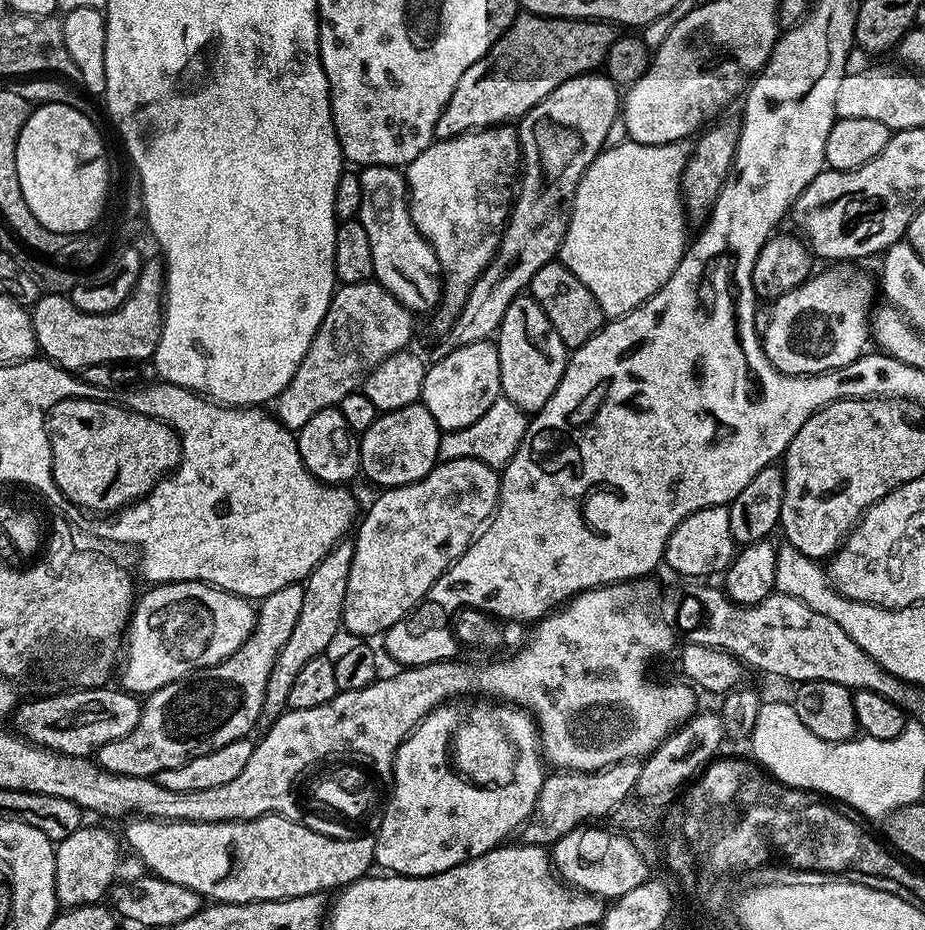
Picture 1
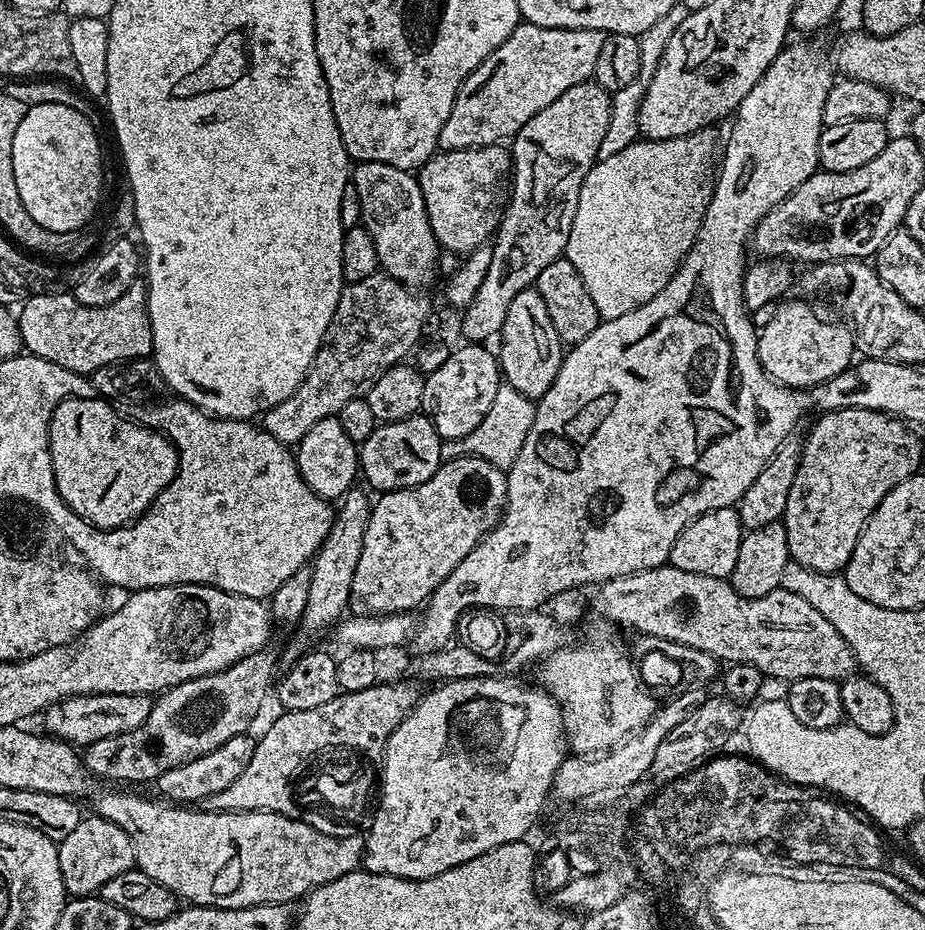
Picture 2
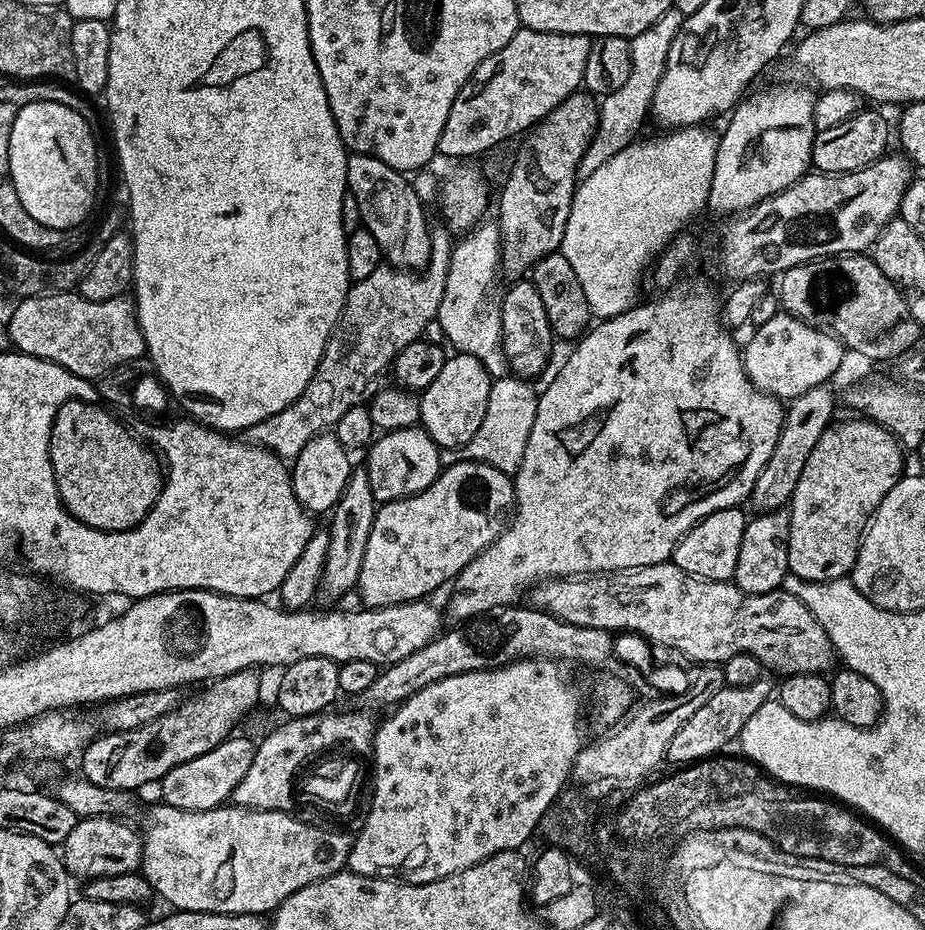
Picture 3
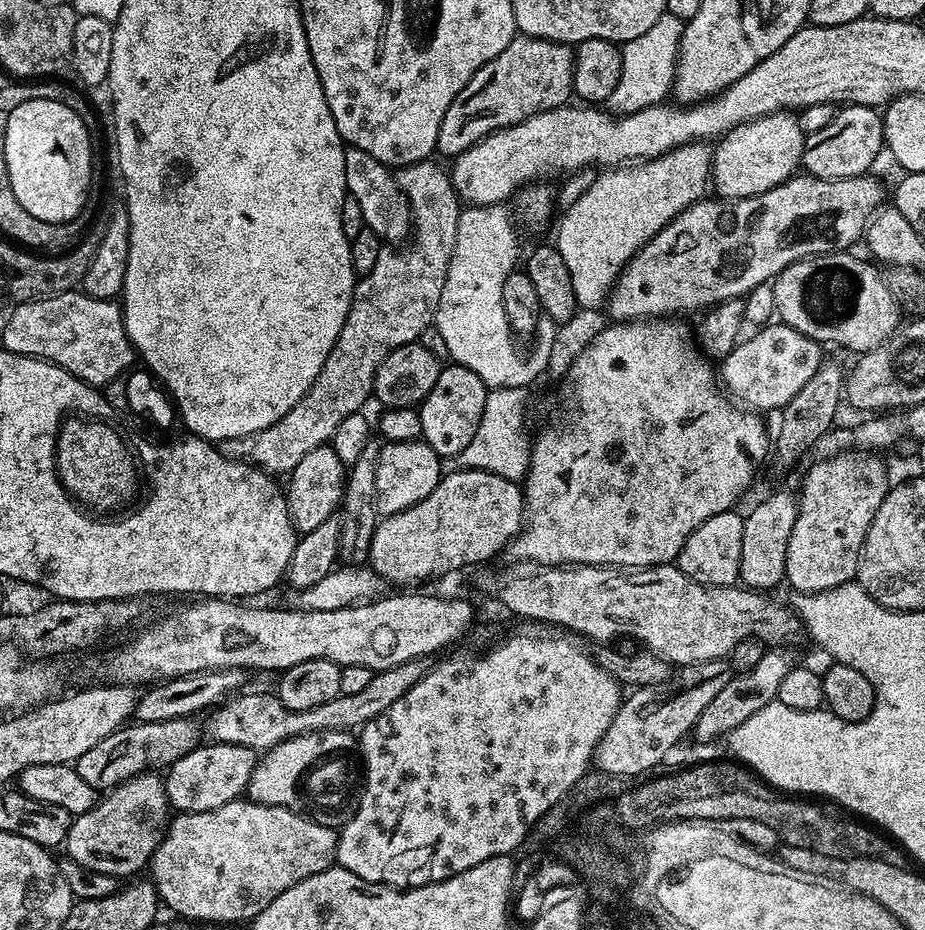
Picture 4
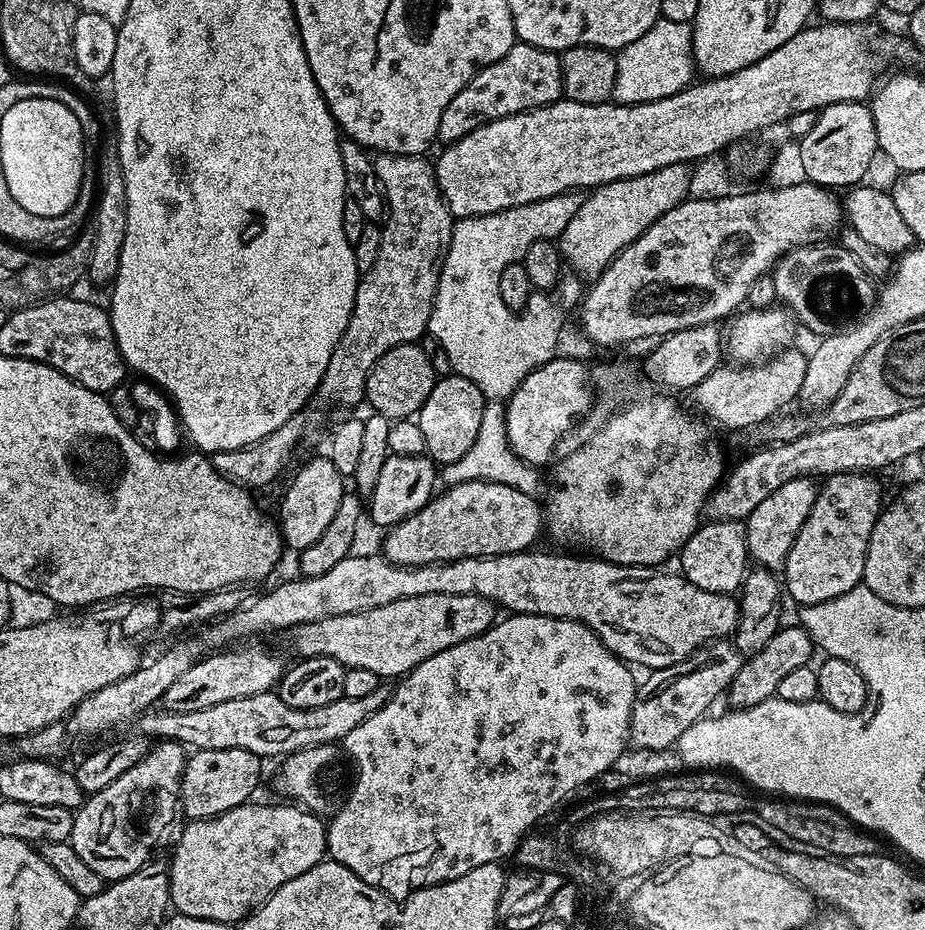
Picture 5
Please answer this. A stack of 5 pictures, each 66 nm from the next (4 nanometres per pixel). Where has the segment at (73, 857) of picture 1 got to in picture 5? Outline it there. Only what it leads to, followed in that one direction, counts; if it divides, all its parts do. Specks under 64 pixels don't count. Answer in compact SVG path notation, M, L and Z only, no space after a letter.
M161 739L153 743L147 756L130 766L126 774L114 778L110 786L91 793L75 809L71 846L86 866L105 882L121 880L137 872L153 859L152 851L168 835L173 835L177 827L180 775L184 772L185 759L184 744Z

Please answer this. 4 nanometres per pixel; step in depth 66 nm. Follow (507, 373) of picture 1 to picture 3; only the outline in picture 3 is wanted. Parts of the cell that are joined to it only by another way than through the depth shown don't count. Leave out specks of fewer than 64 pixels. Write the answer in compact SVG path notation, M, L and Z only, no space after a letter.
M520 278L508 285L509 288L505 290L504 297L498 304L504 356L508 360L509 369L515 375L533 378L539 375L550 358L554 335L546 318L546 306L542 306L542 297L538 295L531 279Z

